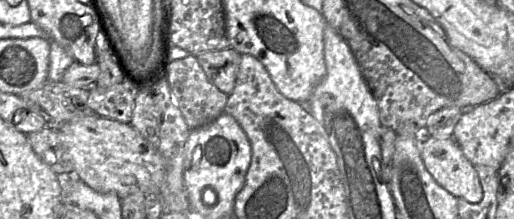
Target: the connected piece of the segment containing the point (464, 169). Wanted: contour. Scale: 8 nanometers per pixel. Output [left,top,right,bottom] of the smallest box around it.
[421,136,483,203]

